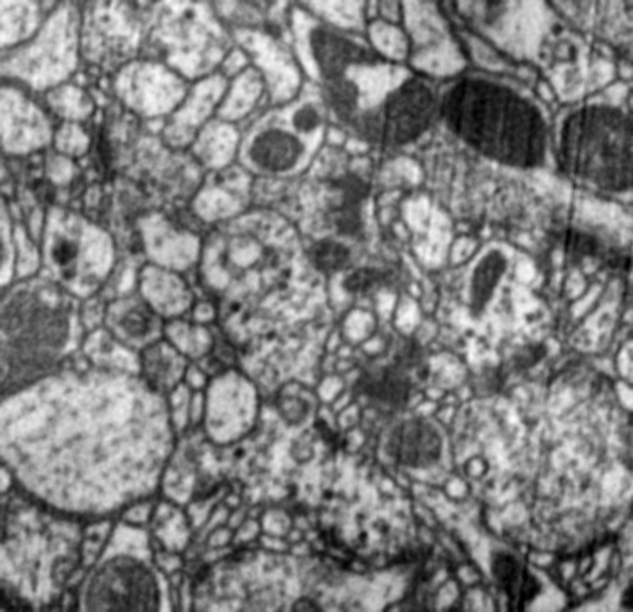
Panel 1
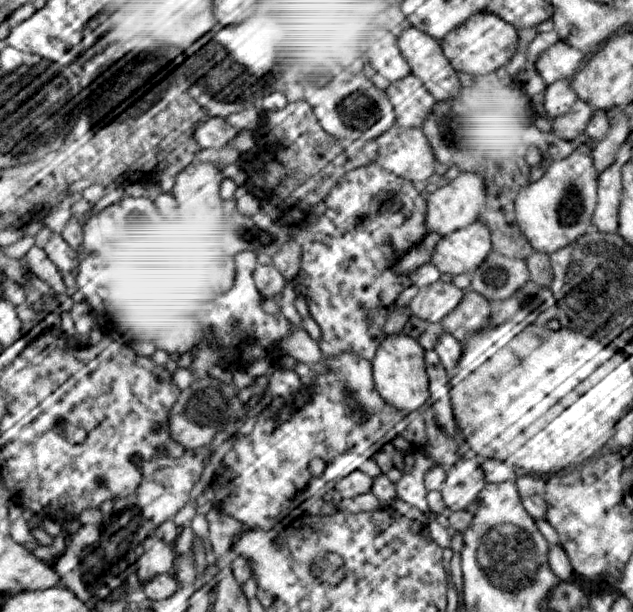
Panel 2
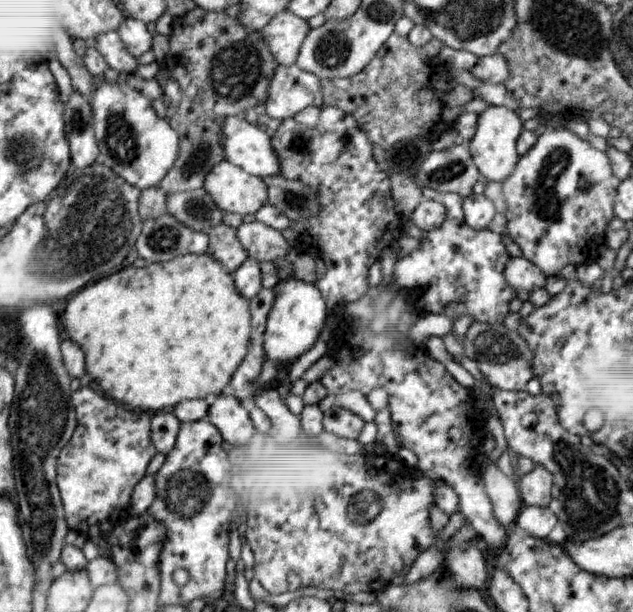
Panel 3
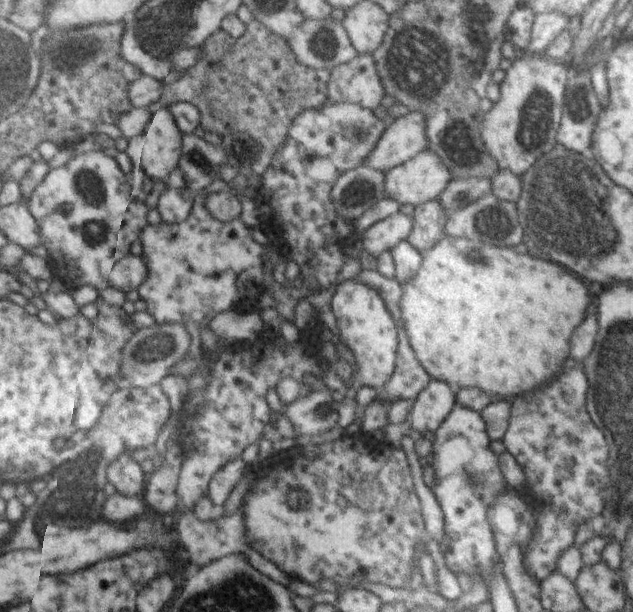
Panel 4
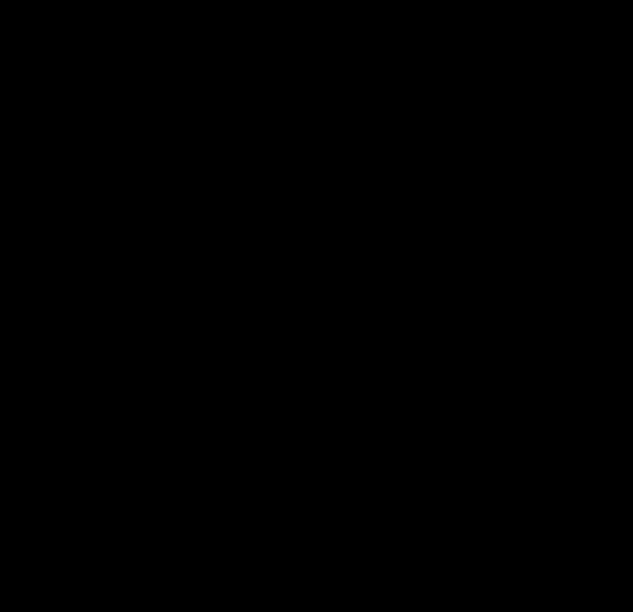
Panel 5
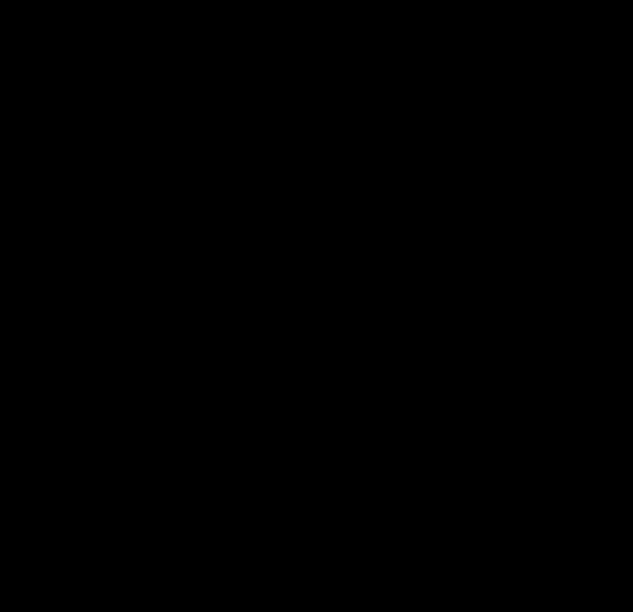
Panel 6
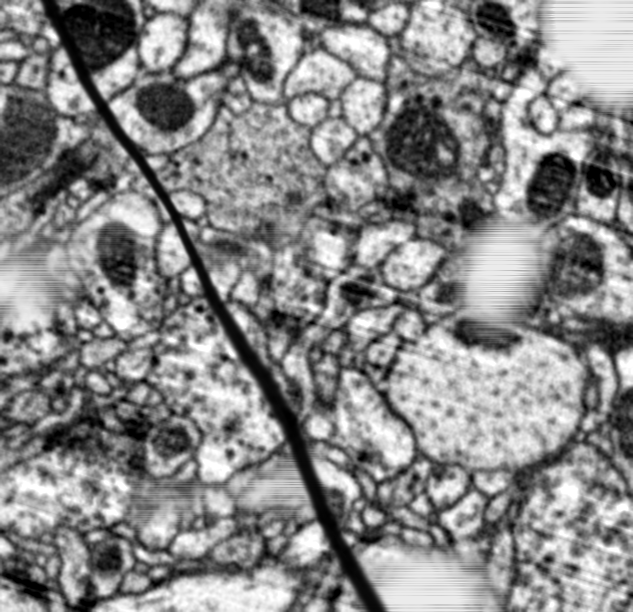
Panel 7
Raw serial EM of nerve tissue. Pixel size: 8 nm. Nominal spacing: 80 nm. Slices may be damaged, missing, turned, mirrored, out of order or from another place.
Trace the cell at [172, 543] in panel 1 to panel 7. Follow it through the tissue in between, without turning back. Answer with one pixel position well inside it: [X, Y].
[446, 485]

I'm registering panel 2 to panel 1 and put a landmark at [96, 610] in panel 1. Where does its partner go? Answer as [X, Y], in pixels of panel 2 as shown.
[538, 569]

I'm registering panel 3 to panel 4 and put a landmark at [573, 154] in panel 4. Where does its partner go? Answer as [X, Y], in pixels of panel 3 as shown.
[84, 167]

